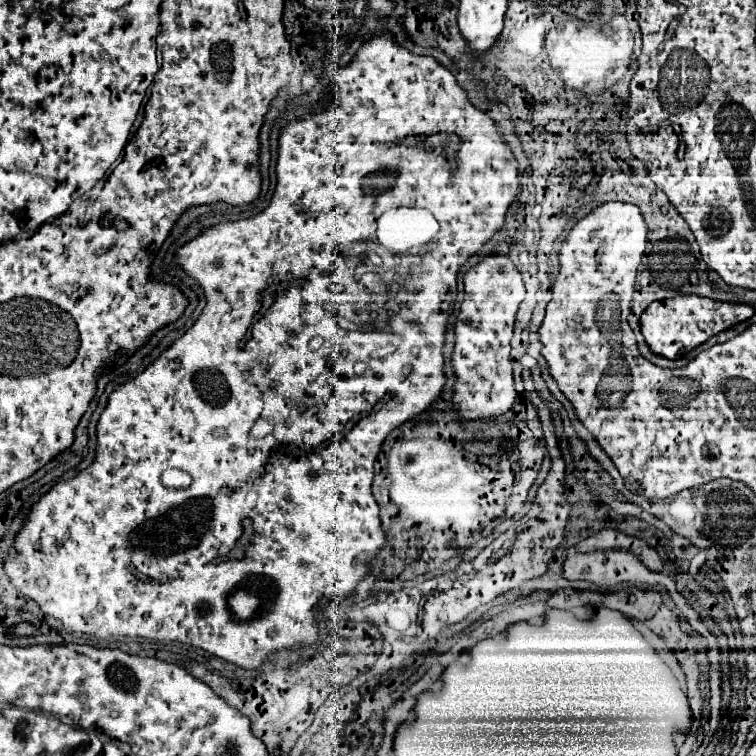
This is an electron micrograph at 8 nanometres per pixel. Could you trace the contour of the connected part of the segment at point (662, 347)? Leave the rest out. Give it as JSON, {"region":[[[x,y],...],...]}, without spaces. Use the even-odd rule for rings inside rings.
{"region":[[[675,296],[671,300],[653,302],[641,314],[641,334],[651,348],[653,354],[665,358],[681,358],[699,344],[707,342],[711,336],[733,328],[739,322],[745,322],[753,316],[753,308],[747,304],[729,304],[729,302],[715,302],[701,296]]]}

